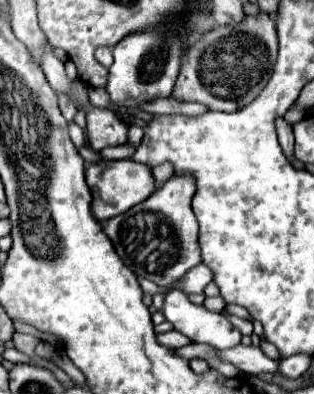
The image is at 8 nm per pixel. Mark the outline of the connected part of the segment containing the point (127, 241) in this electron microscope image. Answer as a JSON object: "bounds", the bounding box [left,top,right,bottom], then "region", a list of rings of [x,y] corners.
{"bounds":[104,176,202,290],"region":[[[172,176],[144,202],[104,222],[104,232],[112,240],[122,262],[136,276],[144,276],[164,290],[172,290],[188,270],[202,262],[198,246],[198,220],[190,206],[194,192],[196,188],[190,176]]]}

